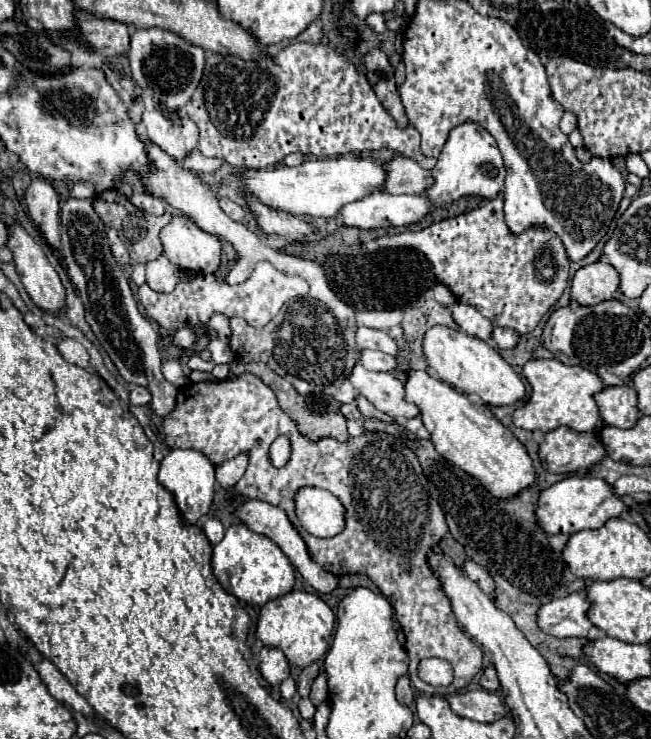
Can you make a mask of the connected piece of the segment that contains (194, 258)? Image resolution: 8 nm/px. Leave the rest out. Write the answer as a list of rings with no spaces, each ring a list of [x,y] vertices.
[[[175,216],[163,230],[165,256],[181,270],[215,272],[221,260],[221,240],[205,234],[189,216]]]

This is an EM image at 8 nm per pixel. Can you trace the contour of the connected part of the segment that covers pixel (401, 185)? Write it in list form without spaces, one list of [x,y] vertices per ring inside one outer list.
[[[395,158],[385,162],[387,182],[383,186],[389,194],[421,194],[435,184],[433,172],[421,168],[411,158]]]

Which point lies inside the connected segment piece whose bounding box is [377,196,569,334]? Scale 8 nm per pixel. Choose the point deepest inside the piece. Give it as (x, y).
(513, 280)

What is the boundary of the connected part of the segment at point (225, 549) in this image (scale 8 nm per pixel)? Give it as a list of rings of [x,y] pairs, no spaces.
[[[239,522],[225,530],[225,538],[213,546],[211,568],[219,584],[247,604],[267,604],[293,590],[295,570],[281,548],[267,536],[253,532],[247,524]]]

